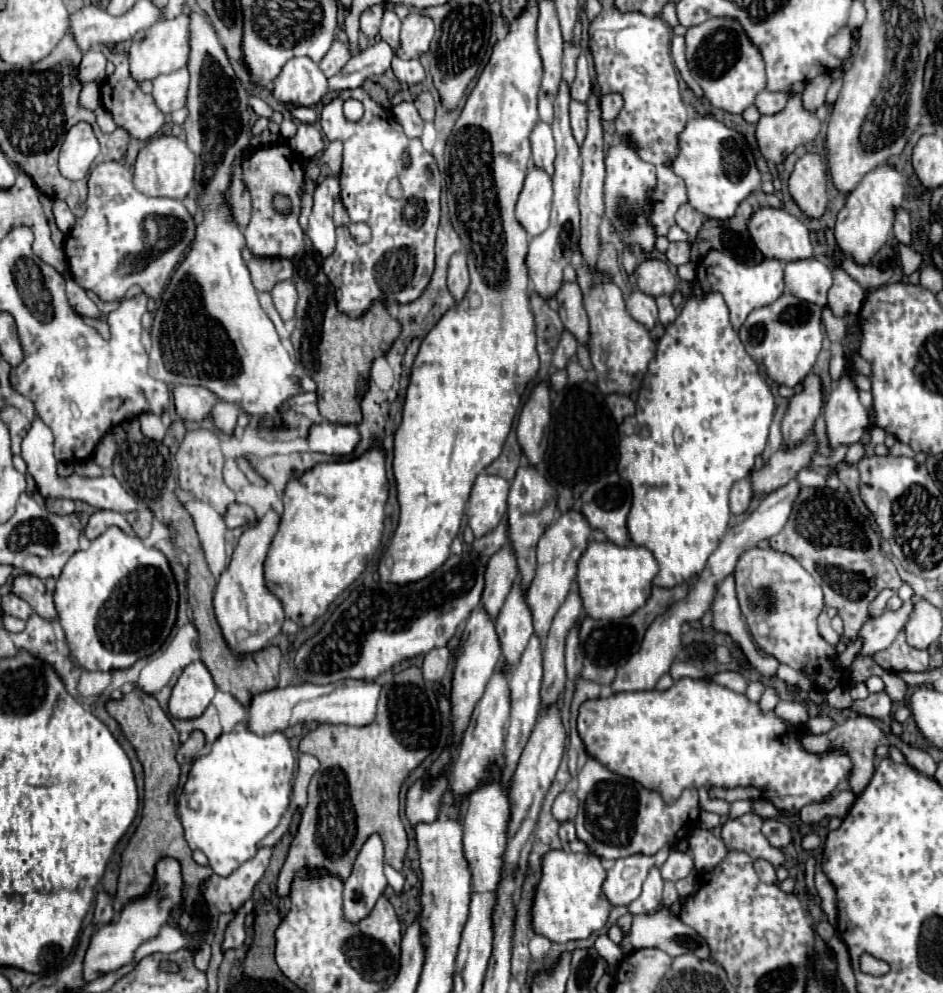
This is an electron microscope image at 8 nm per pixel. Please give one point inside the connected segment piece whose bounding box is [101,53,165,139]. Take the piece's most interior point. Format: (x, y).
(121, 95)

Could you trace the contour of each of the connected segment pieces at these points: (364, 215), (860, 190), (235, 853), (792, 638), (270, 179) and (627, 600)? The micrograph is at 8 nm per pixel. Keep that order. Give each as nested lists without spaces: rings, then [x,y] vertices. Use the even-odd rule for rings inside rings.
[[[361,87],[353,91],[341,91],[331,103],[323,107],[321,113],[321,129],[327,135],[329,141],[339,139],[343,143],[343,167],[341,167],[341,203],[345,205],[349,219],[353,223],[367,223],[371,227],[371,241],[365,245],[355,243],[347,227],[337,229],[337,245],[331,257],[323,261],[323,271],[329,277],[329,281],[335,287],[335,299],[337,299],[337,309],[349,317],[359,319],[375,301],[387,303],[389,295],[393,303],[405,305],[423,295],[427,285],[431,283],[433,269],[435,269],[435,233],[439,227],[439,215],[441,215],[441,173],[437,167],[437,161],[431,153],[427,153],[421,145],[419,139],[409,139],[395,119],[395,115],[389,109],[379,107]],[[347,99],[359,99],[365,107],[365,115],[359,123],[349,123],[341,109],[343,101]],[[409,149],[411,165],[405,169],[397,157]],[[391,179],[399,179],[403,187],[403,197],[395,199],[387,193],[387,185]]]
[[[883,163],[875,167],[871,173],[867,173],[863,181],[849,193],[845,207],[837,215],[837,225],[835,225],[835,239],[845,255],[851,255],[857,263],[865,265],[889,239],[889,235],[893,233],[895,211],[903,205],[905,199],[903,183],[905,183],[903,175],[895,167]]]
[[[239,723],[233,733],[223,733],[223,735],[211,745],[211,751],[209,751],[209,753],[205,753],[205,755],[201,755],[201,757],[197,757],[197,759],[193,761],[189,779],[187,779],[187,783],[185,783],[185,787],[183,787],[181,797],[179,797],[179,819],[181,819],[181,825],[183,825],[183,829],[185,829],[185,839],[187,839],[189,847],[191,847],[191,849],[201,849],[201,851],[207,855],[209,867],[213,869],[215,875],[219,875],[219,877],[229,877],[239,865],[243,865],[245,861],[249,861],[251,857],[255,857],[255,853],[257,853],[257,849],[259,849],[259,847],[257,847],[259,841],[261,841],[265,835],[269,835],[269,833],[281,823],[281,819],[283,819],[283,815],[285,815],[285,811],[287,811],[287,807],[289,807],[289,797],[291,797],[291,789],[293,789],[293,777],[295,777],[295,755],[293,755],[291,747],[289,747],[287,737],[285,737],[281,731],[275,731],[275,733],[269,733],[269,735],[257,735],[257,733],[251,733],[251,729],[247,727],[247,723]]]
[[[753,547],[739,557],[733,575],[741,613],[763,653],[773,655],[779,663],[805,671],[817,687],[827,691],[845,683],[845,671],[835,669],[835,649],[817,633],[817,617],[825,607],[823,591],[795,557],[775,549]]]
[[[271,145],[253,151],[243,159],[243,183],[247,185],[253,201],[251,221],[245,229],[247,247],[255,257],[295,257],[303,249],[303,229],[299,227],[301,193],[305,183],[303,161],[293,155],[289,145]],[[285,195],[291,199],[291,211],[279,213],[273,207],[273,197]]]
[[[591,541],[583,557],[579,559],[577,583],[583,597],[583,609],[595,619],[619,619],[629,617],[635,609],[647,603],[651,597],[653,579],[659,573],[659,565],[653,553],[645,547],[619,547],[611,541]]]

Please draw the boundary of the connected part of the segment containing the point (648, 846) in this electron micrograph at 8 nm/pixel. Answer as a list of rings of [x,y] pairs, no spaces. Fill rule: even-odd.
[[[589,757],[577,775],[579,813],[575,819],[577,837],[601,859],[615,861],[635,853],[657,853],[665,845],[675,845],[691,833],[701,807],[697,789],[685,789],[673,803],[665,803],[657,791],[643,789],[629,779],[609,771],[595,757]]]

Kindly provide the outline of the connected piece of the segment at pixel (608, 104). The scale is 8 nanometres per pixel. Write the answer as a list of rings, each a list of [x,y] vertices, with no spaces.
[[[609,93],[601,97],[601,111],[605,121],[613,121],[619,115],[621,107],[623,107],[623,99],[619,93]]]

